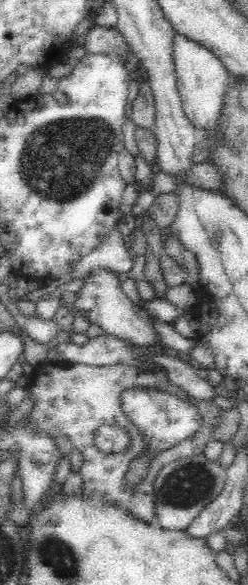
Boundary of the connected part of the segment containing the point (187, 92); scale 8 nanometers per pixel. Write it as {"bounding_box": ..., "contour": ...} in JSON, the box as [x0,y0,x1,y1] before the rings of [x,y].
{"bounding_box":[172,33,231,133],"contour":[[[179,33],[174,34],[172,41],[177,86],[185,117],[192,122],[195,130],[211,133],[216,130],[221,114],[223,114],[225,93],[231,82],[230,74],[223,67],[221,60],[199,43]]]}

